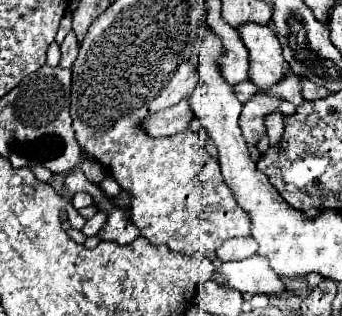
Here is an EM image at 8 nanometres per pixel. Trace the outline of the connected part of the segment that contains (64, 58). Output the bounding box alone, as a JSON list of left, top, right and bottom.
[59,32,79,68]

